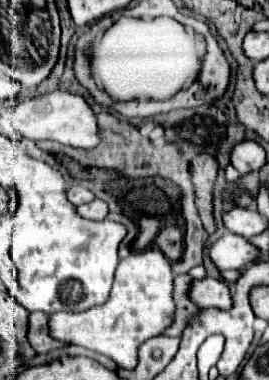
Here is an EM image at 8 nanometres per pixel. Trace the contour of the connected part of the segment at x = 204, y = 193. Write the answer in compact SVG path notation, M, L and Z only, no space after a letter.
M199 154L189 160L189 172L193 174L193 192L195 192L195 204L197 212L201 216L203 228L213 234L215 222L211 216L213 208L213 182L217 176L217 160L209 154Z

